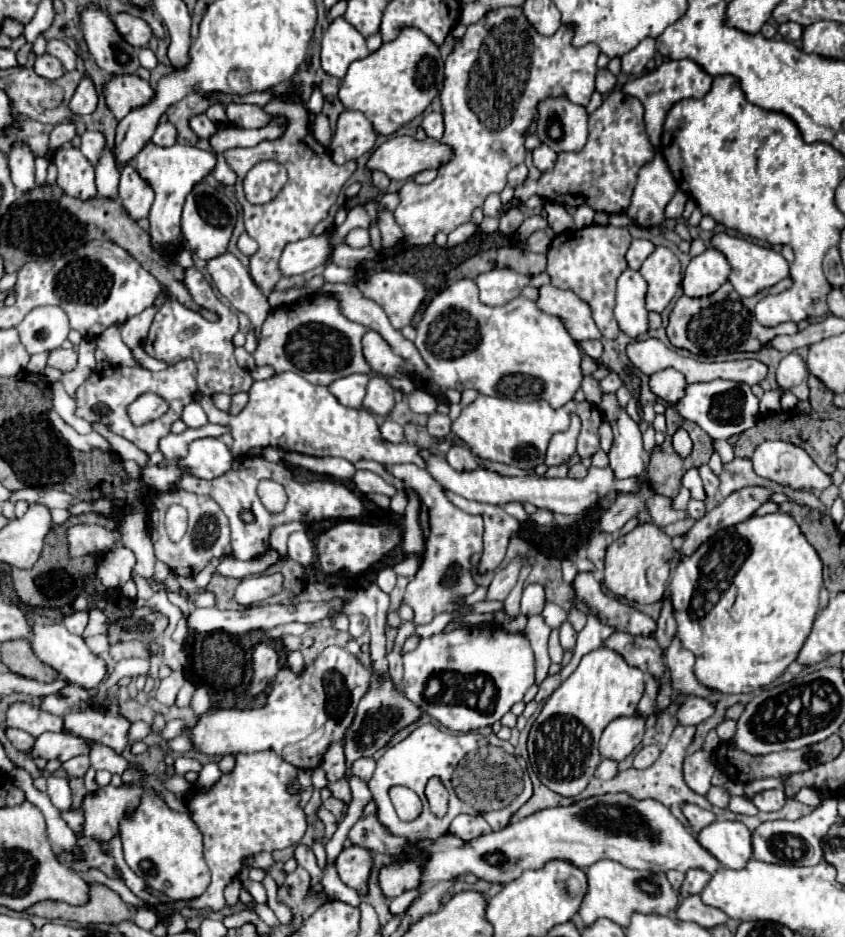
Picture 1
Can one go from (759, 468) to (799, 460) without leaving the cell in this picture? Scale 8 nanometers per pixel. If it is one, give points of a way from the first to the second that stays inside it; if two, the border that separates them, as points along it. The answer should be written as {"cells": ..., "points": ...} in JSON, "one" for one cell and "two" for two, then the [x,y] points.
{"cells":"one","points":[[782,478]]}

